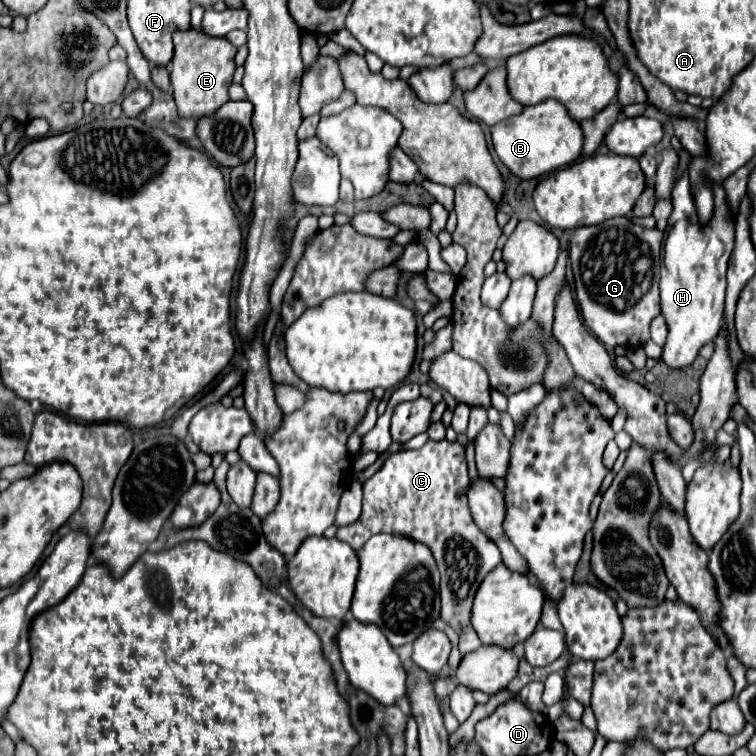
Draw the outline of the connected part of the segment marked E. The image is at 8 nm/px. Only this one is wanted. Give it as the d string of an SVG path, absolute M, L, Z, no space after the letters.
M194 29L178 31L174 35L174 57L172 57L172 69L170 69L170 81L172 81L172 97L178 107L178 115L184 119L202 119L210 117L220 109L220 105L228 103L228 87L232 83L234 75L234 55L236 47L230 45L226 39L214 39L206 37L204 33L198 33Z

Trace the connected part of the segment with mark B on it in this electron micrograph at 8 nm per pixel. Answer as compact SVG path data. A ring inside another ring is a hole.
M542 101L534 107L524 107L524 111L512 119L496 123L492 129L494 151L500 161L518 177L532 179L544 173L562 169L580 159L580 149L584 143L584 133L580 133L580 123L568 117L564 105L556 101Z

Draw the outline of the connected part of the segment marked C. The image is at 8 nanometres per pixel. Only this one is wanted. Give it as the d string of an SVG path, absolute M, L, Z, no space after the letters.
M428 441L422 449L416 451L398 451L386 457L384 465L362 485L364 497L362 497L362 515L346 525L340 527L336 533L336 539L348 543L354 551L360 551L364 543L378 533L390 533L390 535L404 535L412 537L414 541L420 541L430 547L438 571L442 575L440 581L440 595L442 595L442 615L440 619L448 623L456 633L462 633L464 627L470 625L472 615L472 599L476 595L476 589L484 581L484 577L490 573L490 569L498 567L502 563L500 551L496 545L474 525L466 501L466 489L470 485L466 459L464 459L464 447L458 441Z

